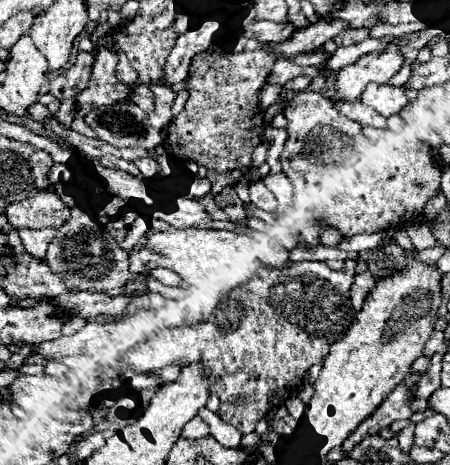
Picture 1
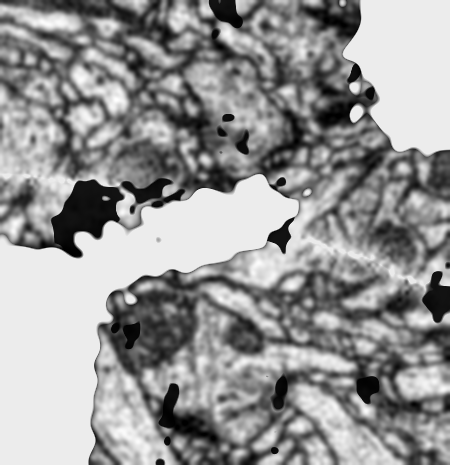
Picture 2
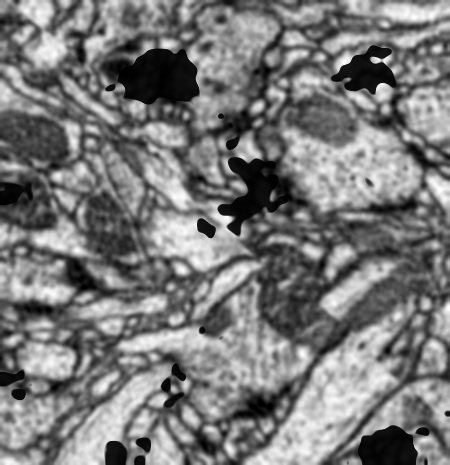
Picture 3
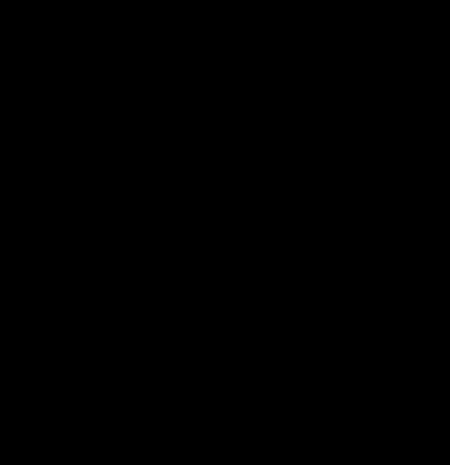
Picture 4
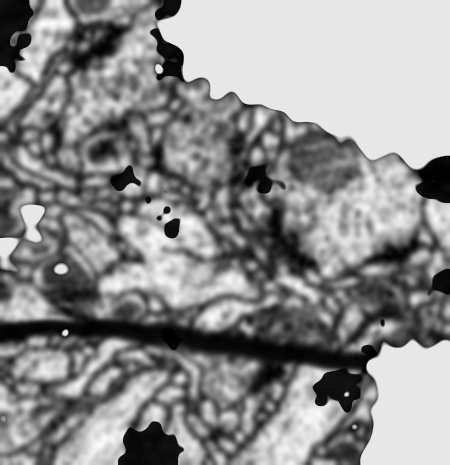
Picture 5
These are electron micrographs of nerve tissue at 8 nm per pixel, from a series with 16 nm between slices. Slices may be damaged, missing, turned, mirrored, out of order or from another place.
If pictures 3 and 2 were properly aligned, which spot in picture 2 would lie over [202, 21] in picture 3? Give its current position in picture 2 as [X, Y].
[252, 73]

